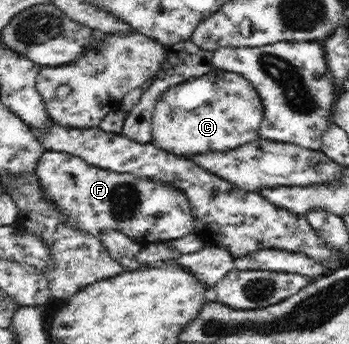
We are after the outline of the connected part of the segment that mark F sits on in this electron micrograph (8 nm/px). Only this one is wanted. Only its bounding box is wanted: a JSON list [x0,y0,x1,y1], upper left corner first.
[34,150,198,247]

